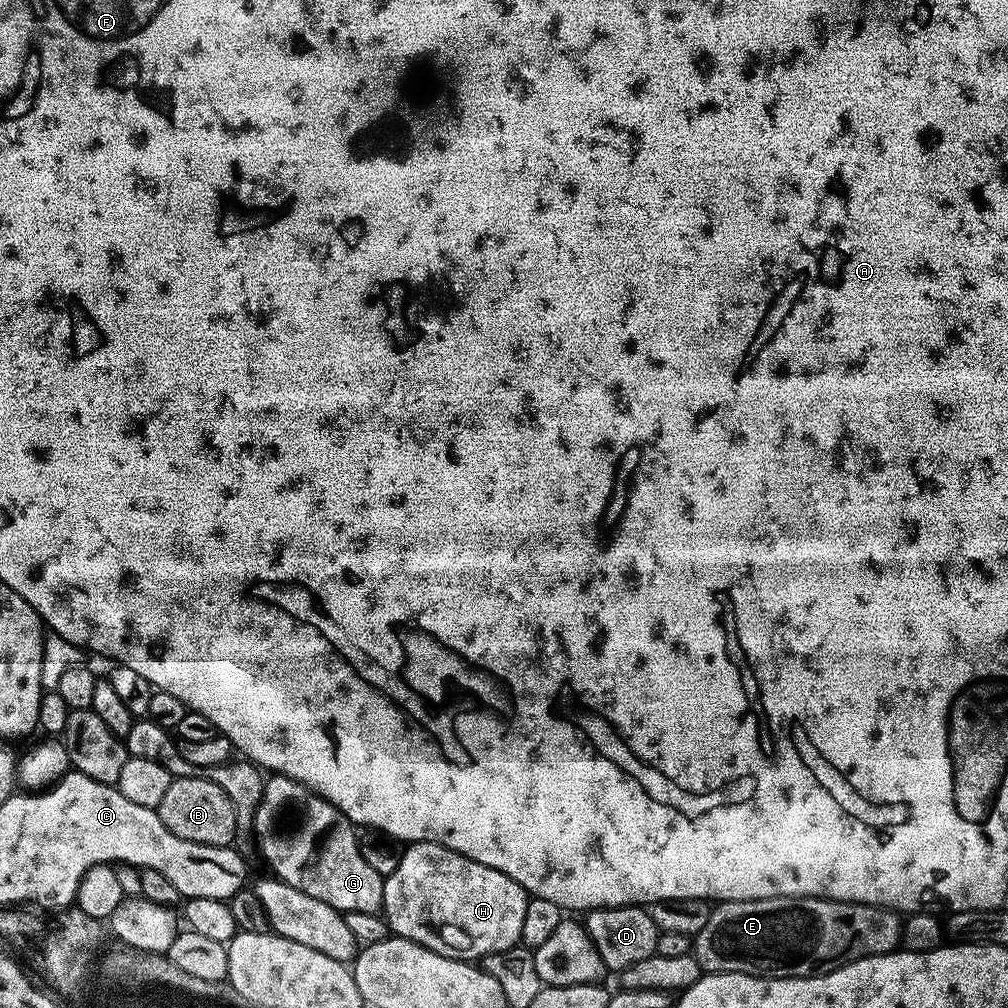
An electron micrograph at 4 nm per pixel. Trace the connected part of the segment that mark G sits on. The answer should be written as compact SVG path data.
M272 774L267 777L264 793L256 805L255 820L256 840L260 843L260 852L264 855L265 862L276 871L273 872L275 879L294 886L294 890L302 890L302 894L310 894L310 898L318 898L318 902L326 902L326 906L341 914L379 913L383 909L384 877L366 863L366 858L362 858L362 850L358 850L356 828L329 800L319 796L311 788L304 787L299 780Z

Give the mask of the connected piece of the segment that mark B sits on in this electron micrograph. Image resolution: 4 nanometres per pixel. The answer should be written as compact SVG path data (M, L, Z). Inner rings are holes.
M203 776L175 777L170 782L170 790L166 790L162 797L158 811L160 820L166 830L170 830L170 834L178 834L178 838L186 838L190 842L226 848L236 836L236 807L230 798L226 798L222 789Z

